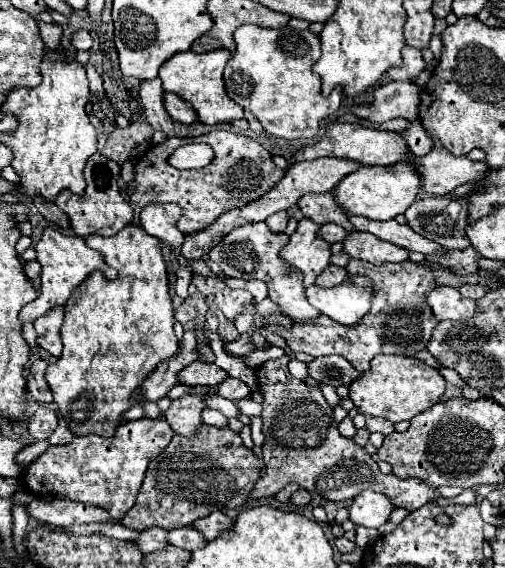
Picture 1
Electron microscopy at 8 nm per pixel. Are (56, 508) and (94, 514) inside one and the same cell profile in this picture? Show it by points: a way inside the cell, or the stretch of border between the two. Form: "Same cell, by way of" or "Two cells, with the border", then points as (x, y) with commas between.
Same cell, by way of (89, 514)

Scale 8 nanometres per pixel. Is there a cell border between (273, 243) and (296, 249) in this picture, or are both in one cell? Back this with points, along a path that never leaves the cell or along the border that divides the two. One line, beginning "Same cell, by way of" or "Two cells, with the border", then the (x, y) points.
Two cells, with the border (290, 236), (287, 246), (281, 251), (281, 257), (286, 258), (289, 263), (292, 263), (294, 268), (301, 270), (304, 277), (303, 283), (306, 288)

